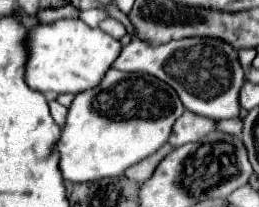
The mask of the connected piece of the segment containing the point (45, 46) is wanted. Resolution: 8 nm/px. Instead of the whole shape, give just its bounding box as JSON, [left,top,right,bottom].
[27,19,123,93]

